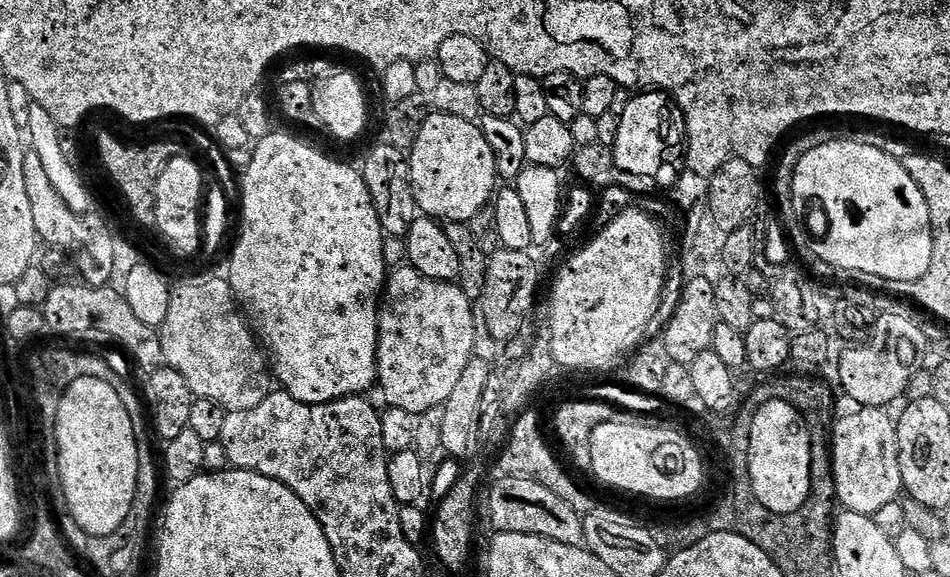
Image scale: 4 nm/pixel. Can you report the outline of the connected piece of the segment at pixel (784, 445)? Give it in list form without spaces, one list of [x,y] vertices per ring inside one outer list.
[[[769,398],[753,416],[750,426],[749,482],[752,495],[766,510],[780,513],[792,504],[806,502],[814,483],[812,442],[805,417],[794,406]]]

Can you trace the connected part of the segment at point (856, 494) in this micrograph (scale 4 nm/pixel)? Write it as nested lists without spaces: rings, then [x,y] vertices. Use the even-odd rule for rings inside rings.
[[[857,407],[849,416],[842,415],[835,421],[830,432],[830,453],[832,472],[831,479],[836,487],[836,499],[841,509],[855,512],[857,517],[873,517],[876,512],[882,510],[887,504],[897,503],[901,495],[904,483],[902,482],[902,470],[898,466],[898,446],[896,445],[896,433],[894,431],[893,417],[888,417],[888,412],[883,408]]]

